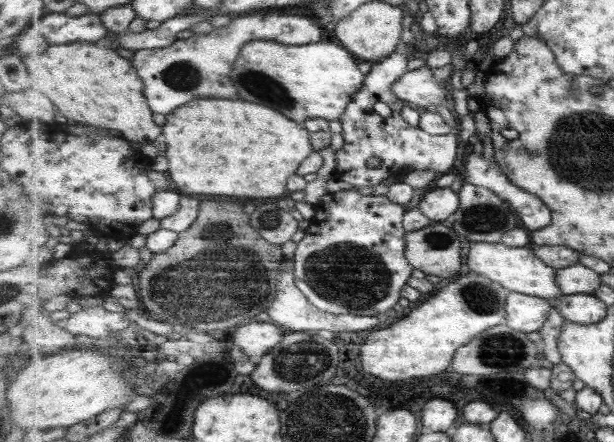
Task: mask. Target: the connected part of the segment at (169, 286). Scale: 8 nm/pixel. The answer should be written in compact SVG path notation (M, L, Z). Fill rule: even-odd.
M213 199L201 204L200 214L197 221L187 230L180 233L177 243L167 251L153 254L146 266L141 270L139 278L140 299L142 300L142 311L157 315L159 321L168 321L169 324L179 323L198 332L212 333L217 330L232 332L240 326L254 321L253 317L267 311L267 308L276 300L278 294L279 276L281 265L285 261L281 246L269 243L253 226L251 215L243 211L241 203L233 203L229 199Z

